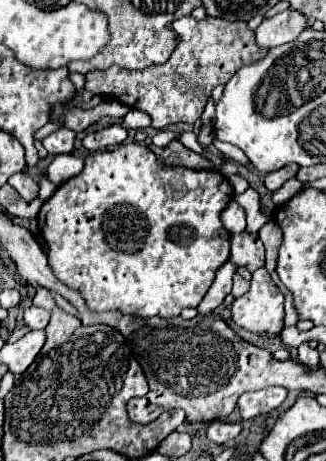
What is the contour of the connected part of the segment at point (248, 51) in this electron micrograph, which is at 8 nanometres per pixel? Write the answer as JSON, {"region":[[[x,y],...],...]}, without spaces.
{"region":[[[186,16],[174,22],[174,30],[180,34],[182,42],[166,64],[150,66],[150,70],[110,66],[110,70],[100,74],[86,74],[86,90],[92,94],[110,96],[128,108],[148,112],[152,126],[158,130],[178,122],[194,124],[202,116],[204,106],[218,84],[226,84],[236,70],[256,64],[268,52],[256,44],[254,32],[242,20],[228,22],[224,18],[204,18],[196,22],[196,18]]]}

